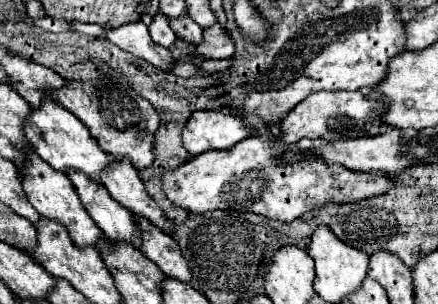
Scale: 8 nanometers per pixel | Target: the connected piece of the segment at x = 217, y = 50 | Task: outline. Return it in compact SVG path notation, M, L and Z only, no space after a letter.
M214 24L204 30L204 40L192 54L200 54L204 58L230 58L234 56L234 42L220 24Z

